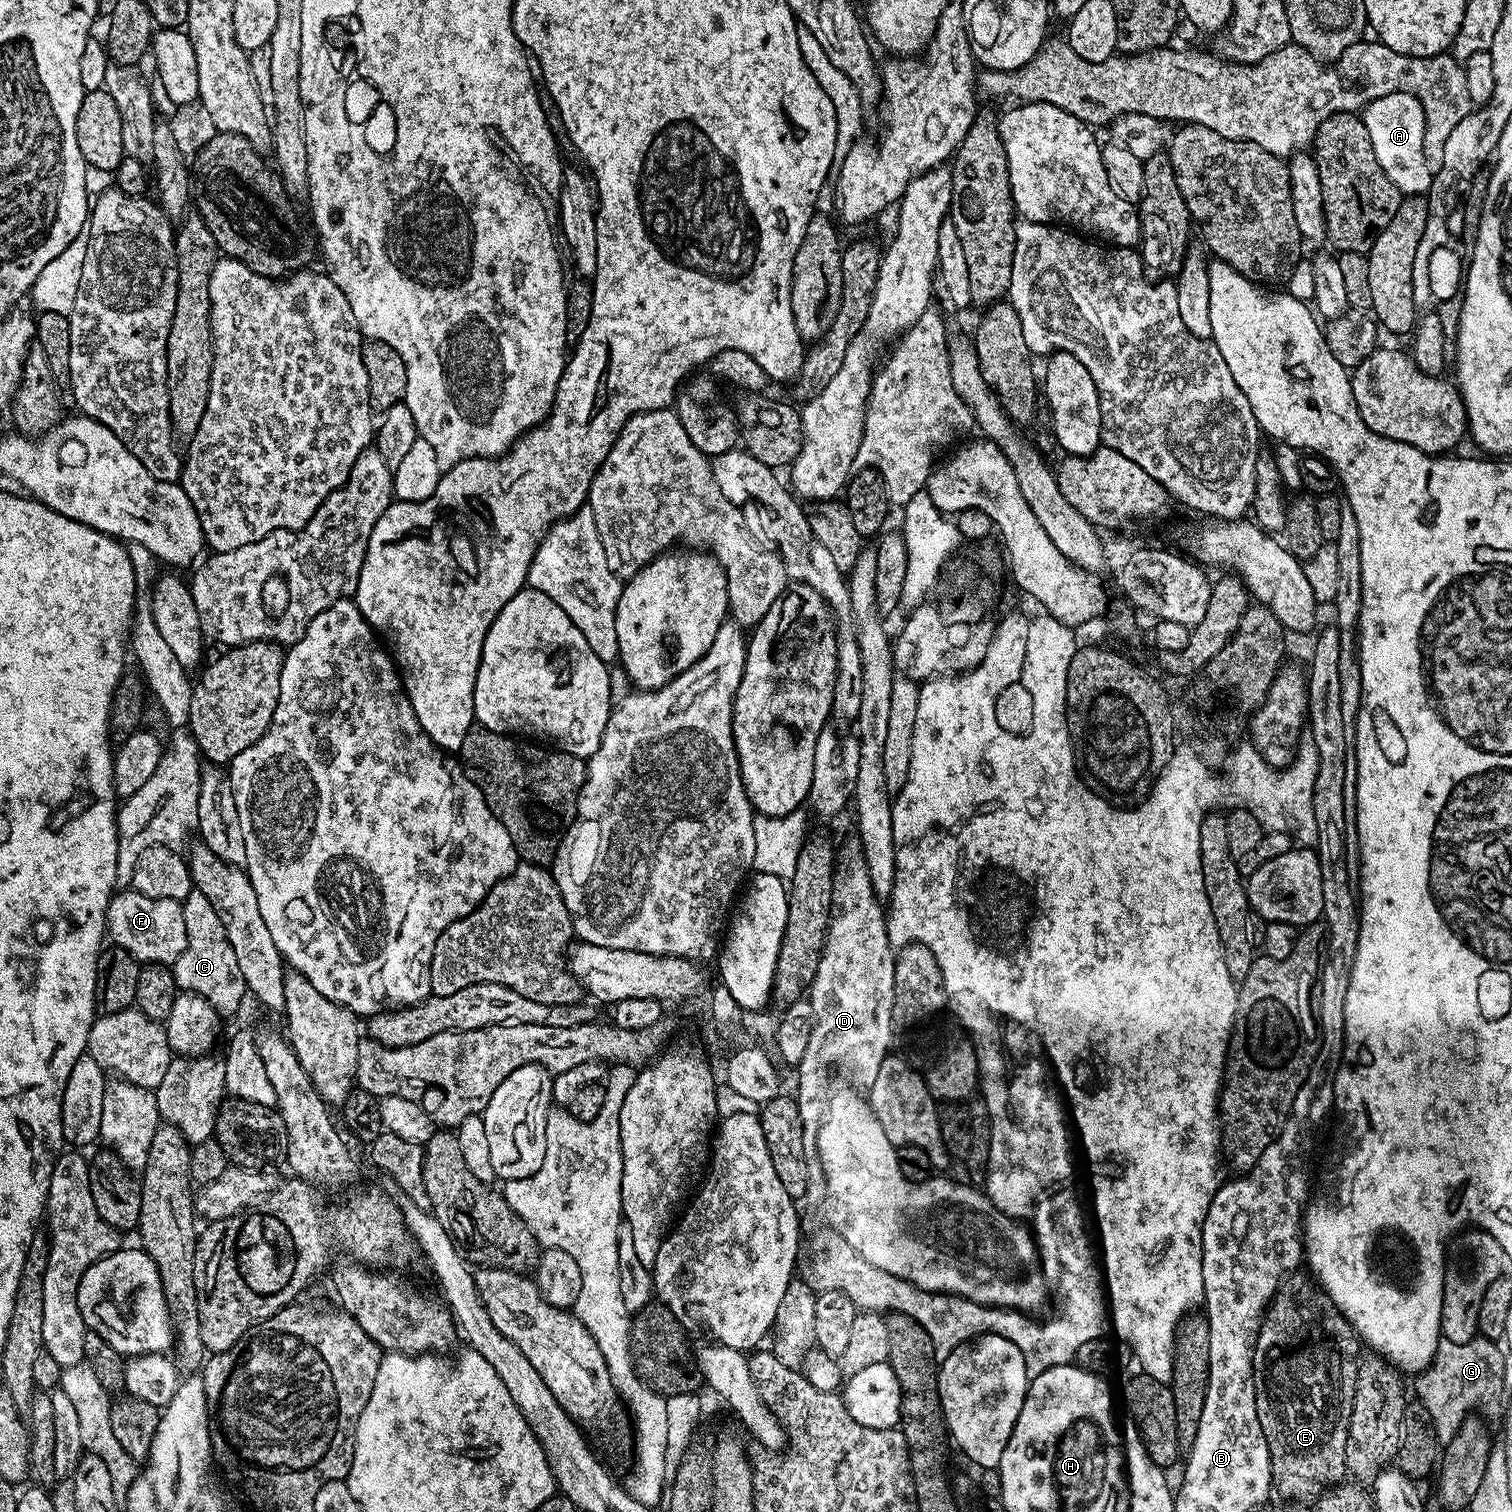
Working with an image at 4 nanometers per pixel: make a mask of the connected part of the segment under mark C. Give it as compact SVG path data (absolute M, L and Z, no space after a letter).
M194 890L182 903L186 918L186 950L182 950L182 954L176 959L175 964L171 965L177 989L193 992L196 996L204 996L206 1002L210 1002L210 1006L214 1006L214 1010L221 1017L227 1018L231 1012L239 1010L240 1003L243 1002L244 996L246 997L242 970L238 970L238 958L234 958L234 946L230 946L230 942L226 938L226 930L222 930L222 922L218 918L218 914L214 914L214 906L210 906L206 894Z

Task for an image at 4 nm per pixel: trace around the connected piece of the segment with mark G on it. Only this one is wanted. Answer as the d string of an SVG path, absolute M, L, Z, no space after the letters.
M1477 1336L1468 1343L1456 1343L1449 1339L1441 1337L1438 1350L1428 1369L1423 1370L1416 1377L1416 1392L1419 1403L1426 1406L1430 1413L1430 1418L1434 1421L1435 1436L1438 1437L1442 1446L1452 1441L1453 1436L1467 1416L1475 1411L1474 1409L1481 1401L1484 1404L1495 1402L1498 1394L1504 1390L1504 1362L1506 1354L1497 1341L1488 1340L1484 1337Z

